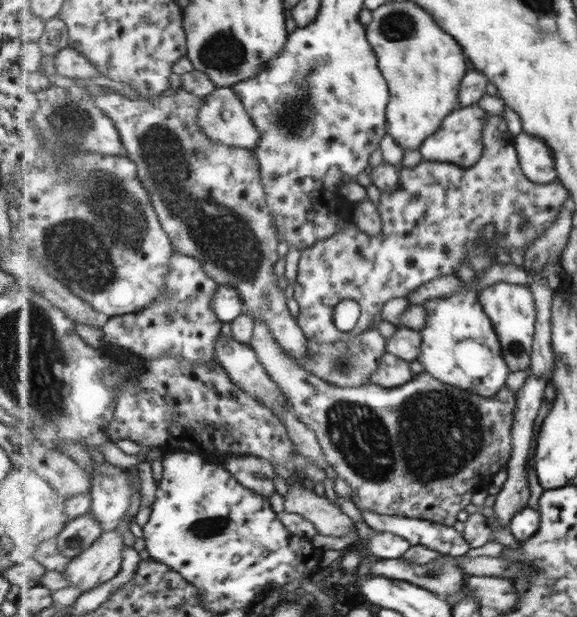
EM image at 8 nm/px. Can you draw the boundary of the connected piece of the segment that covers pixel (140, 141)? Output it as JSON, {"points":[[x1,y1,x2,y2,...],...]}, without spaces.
{"points":[[86,85,84,88,98,102,119,128,127,156,136,161,139,176,151,196,153,208,162,223,162,228,171,238,176,251,184,256,196,258,204,272,221,285,232,285,242,294,245,312,256,321,266,321,274,338,282,349,292,352,295,358,309,358,308,342,297,317,290,314,286,306,286,297,278,288,278,279,274,266,278,262,280,239,278,227,274,225,274,215,268,205,267,193,261,176,260,163,255,149,245,150,212,140,198,126,197,118,204,97,198,98,180,88,176,95,165,96,160,100,130,100,114,90,98,85]]}

